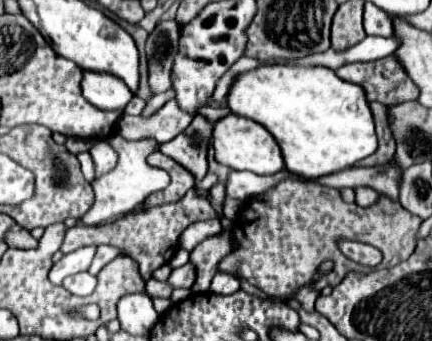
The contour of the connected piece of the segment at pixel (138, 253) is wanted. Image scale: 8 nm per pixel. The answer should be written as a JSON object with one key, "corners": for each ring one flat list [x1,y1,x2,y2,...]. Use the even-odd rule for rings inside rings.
{"corners":[[188,190,186,196,176,202,176,204,164,204,164,206,156,206,150,210,140,210,136,214,128,214,122,220,116,220,112,224,104,224,104,226,72,226,66,230,64,242,62,242,62,254,70,254,82,246,100,246,100,244,112,244,118,246,122,250,122,254,134,258,140,264,140,272,144,280,152,278,152,272,164,264,168,264,172,260,172,256,178,250,178,238,180,234,194,222,198,220,210,220,210,218,218,218,222,222,224,230,232,230,234,222,228,220,226,216,218,214,208,200,202,200,200,196,196,196,194,190]]}

